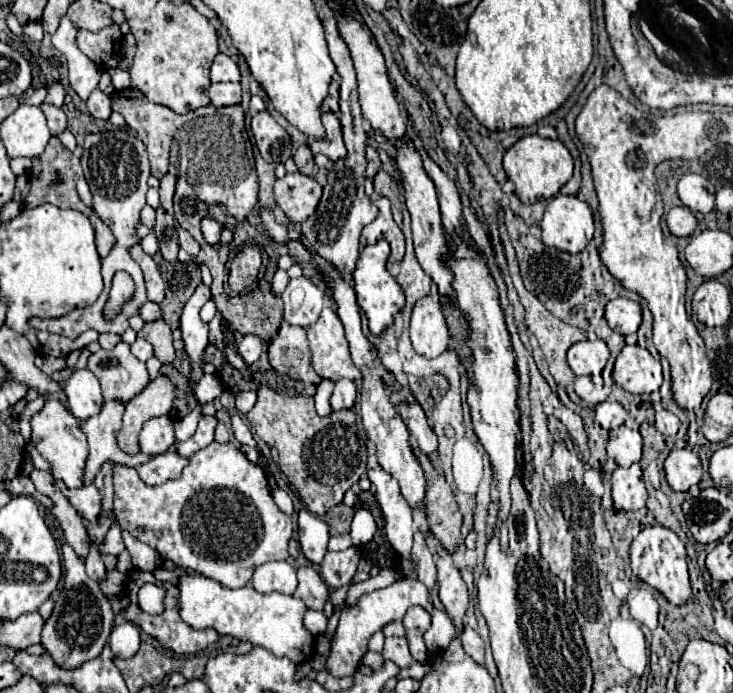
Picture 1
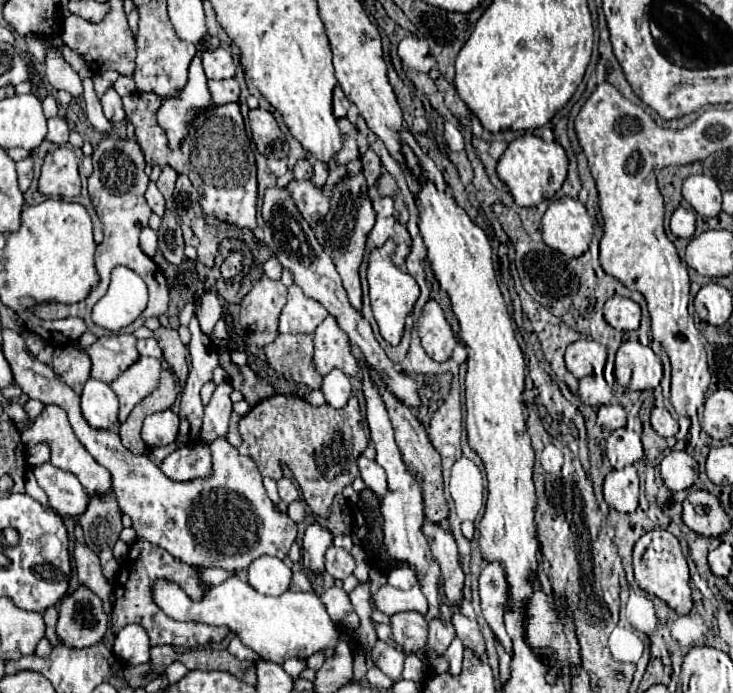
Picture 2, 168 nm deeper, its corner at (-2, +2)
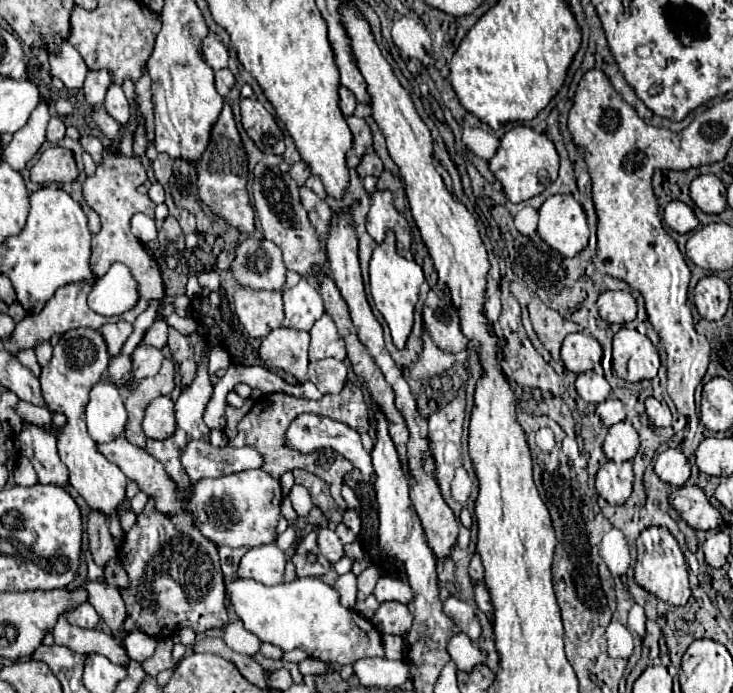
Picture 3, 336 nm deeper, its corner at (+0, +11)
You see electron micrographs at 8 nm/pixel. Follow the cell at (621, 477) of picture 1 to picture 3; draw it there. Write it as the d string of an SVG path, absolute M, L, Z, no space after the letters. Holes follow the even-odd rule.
M609 460L599 468L595 480L597 494L603 496L609 504L623 504L631 496L631 484L633 484L631 462L615 464Z

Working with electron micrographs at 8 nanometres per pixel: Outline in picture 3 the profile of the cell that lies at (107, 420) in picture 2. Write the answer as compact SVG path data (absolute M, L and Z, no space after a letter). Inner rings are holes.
M99 380L91 392L85 406L85 422L89 436L95 442L109 442L123 436L127 422L127 412L119 390L109 380Z

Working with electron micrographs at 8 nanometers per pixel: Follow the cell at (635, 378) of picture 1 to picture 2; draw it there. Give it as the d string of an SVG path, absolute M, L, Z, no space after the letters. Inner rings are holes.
M623 341L615 357L615 379L631 391L655 389L663 377L661 359L639 341Z

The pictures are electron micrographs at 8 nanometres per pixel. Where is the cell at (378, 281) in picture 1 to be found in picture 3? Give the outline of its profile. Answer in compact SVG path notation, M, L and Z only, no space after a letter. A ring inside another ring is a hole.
M389 230L385 240L373 250L371 264L369 264L369 284L371 284L371 296L375 302L375 308L383 314L391 336L393 344L397 348L405 346L405 340L413 328L413 308L417 304L419 296L419 286L423 284L423 270L419 264L405 260L395 252L395 234Z

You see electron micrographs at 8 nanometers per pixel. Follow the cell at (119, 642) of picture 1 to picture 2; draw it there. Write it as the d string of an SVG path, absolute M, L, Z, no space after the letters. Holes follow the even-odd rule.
M127 625L123 627L113 645L115 657L127 665L141 665L149 661L149 637L141 625Z

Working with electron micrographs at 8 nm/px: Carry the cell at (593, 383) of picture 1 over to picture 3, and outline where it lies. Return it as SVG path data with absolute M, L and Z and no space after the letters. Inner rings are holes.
M595 368L579 374L577 382L575 382L575 388L577 388L577 394L585 402L591 402L591 404L599 404L601 400L607 400L609 394L611 394L609 382L601 374L601 370L595 370Z

